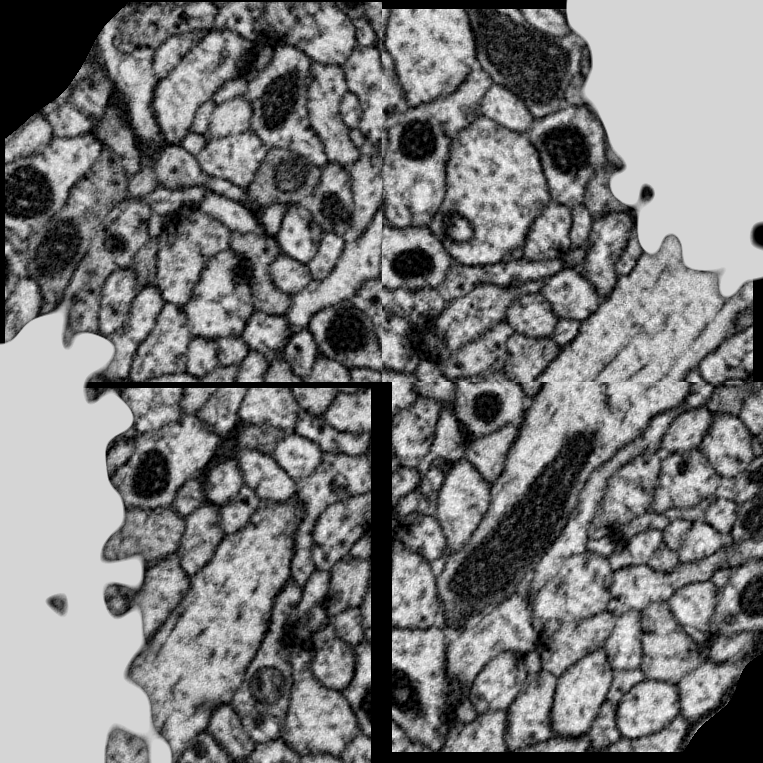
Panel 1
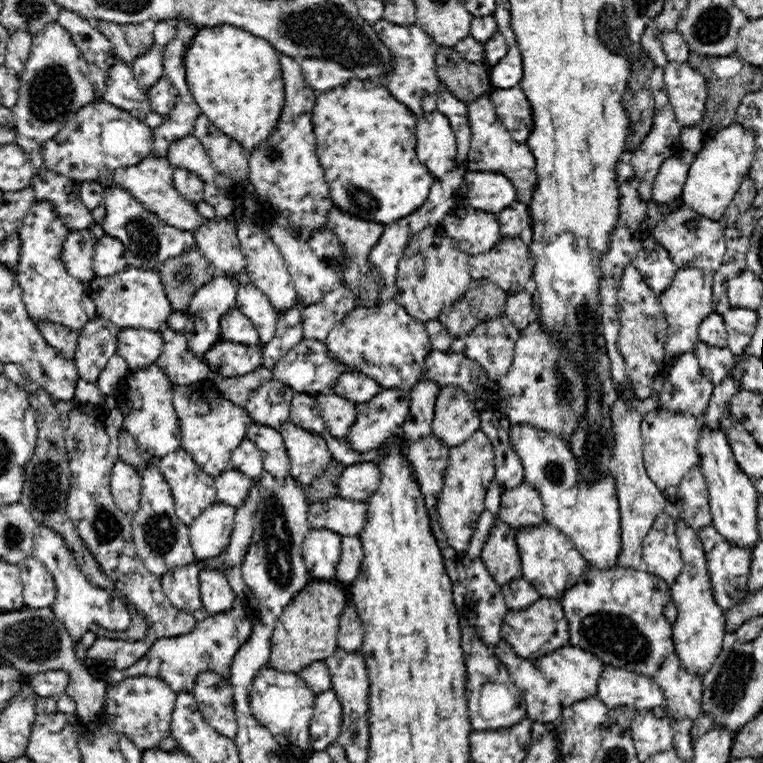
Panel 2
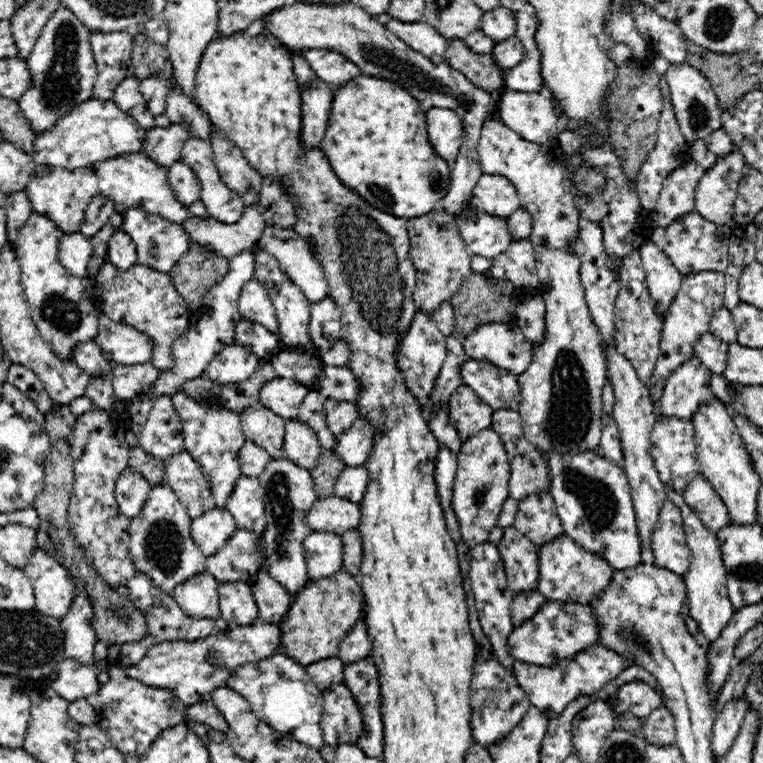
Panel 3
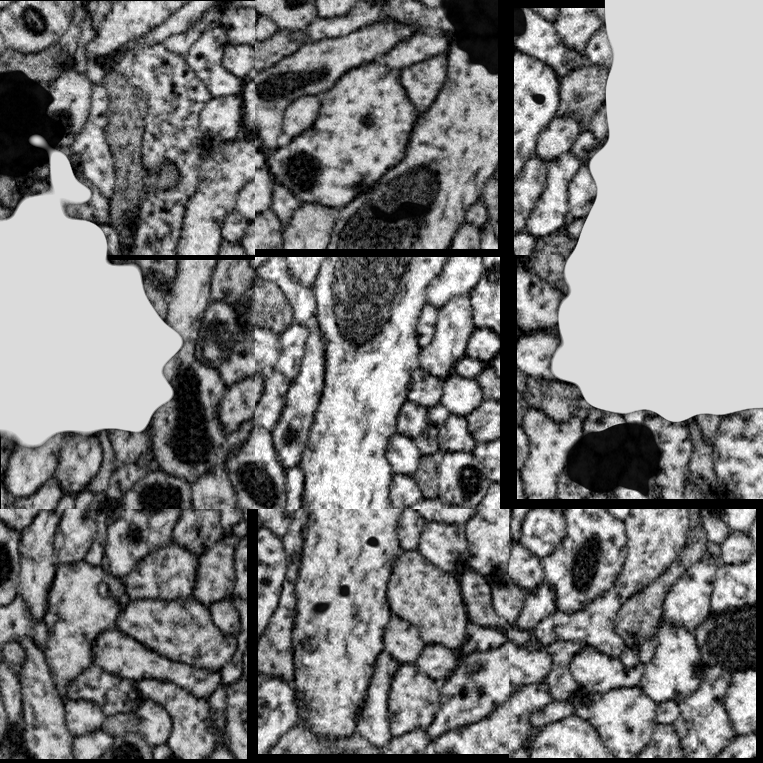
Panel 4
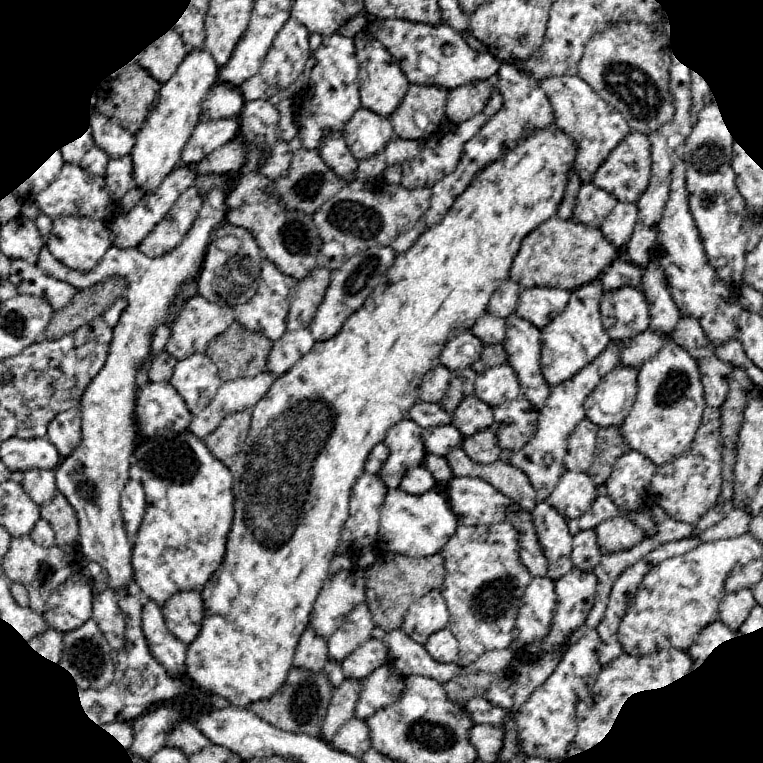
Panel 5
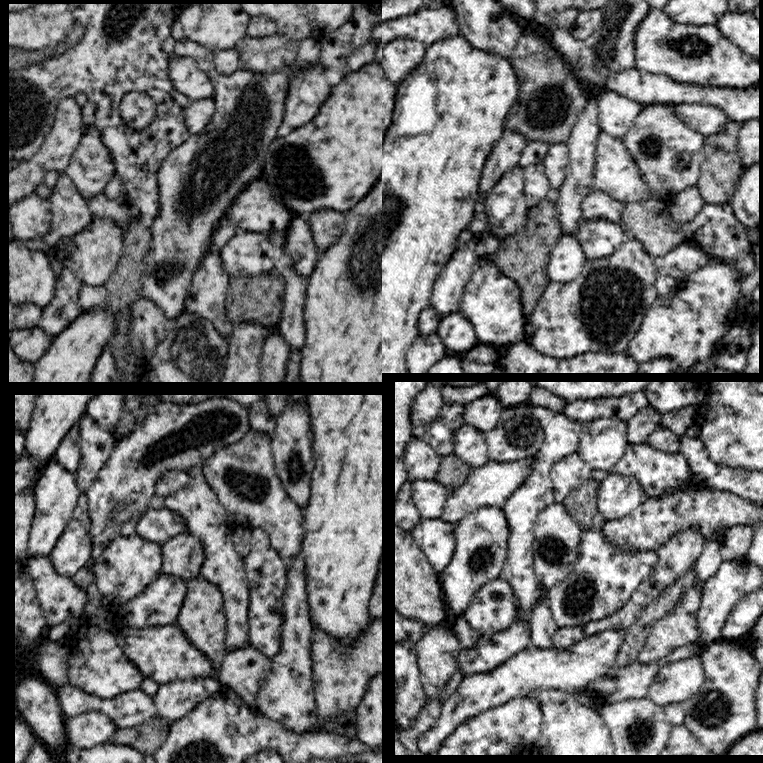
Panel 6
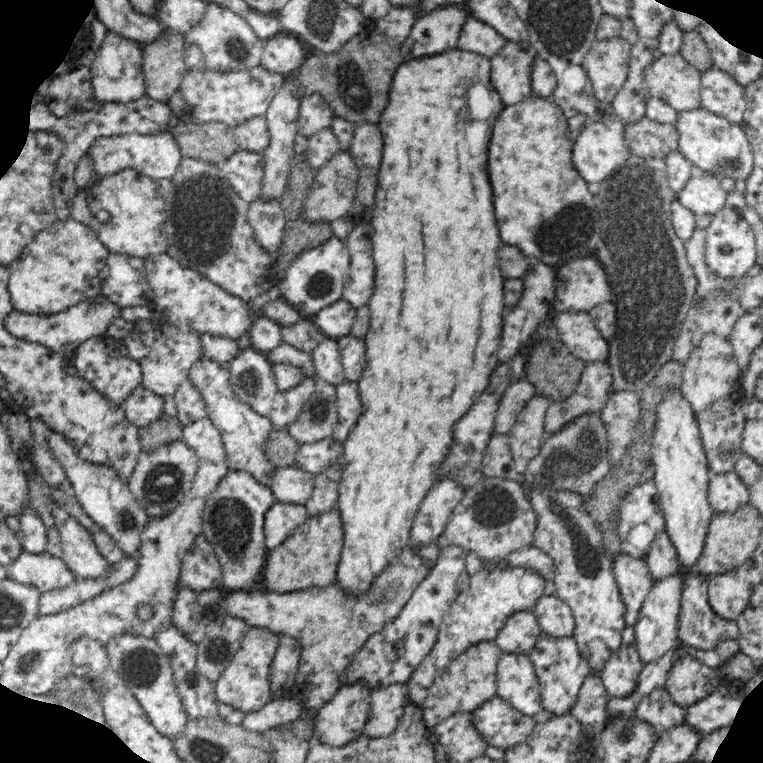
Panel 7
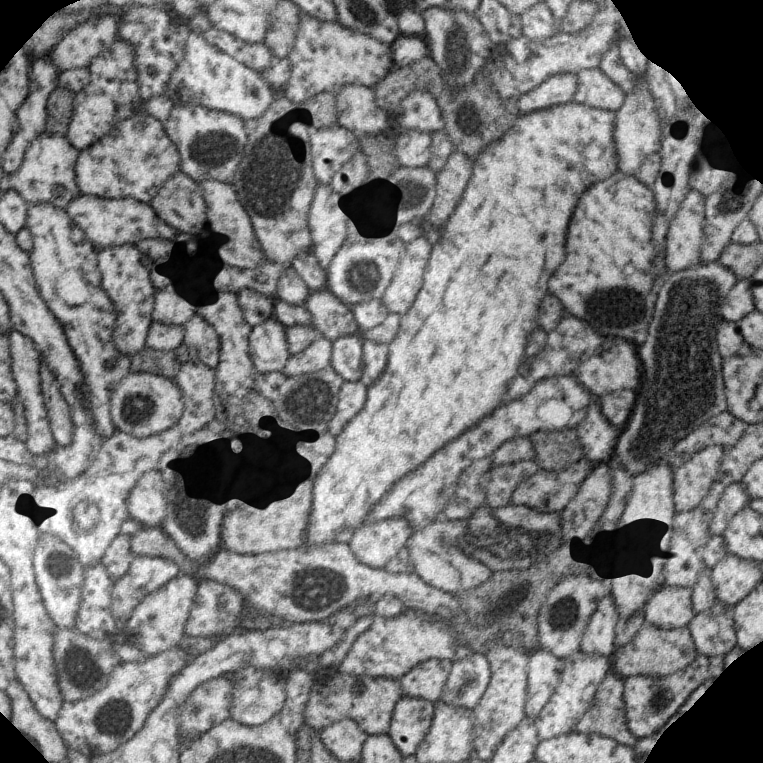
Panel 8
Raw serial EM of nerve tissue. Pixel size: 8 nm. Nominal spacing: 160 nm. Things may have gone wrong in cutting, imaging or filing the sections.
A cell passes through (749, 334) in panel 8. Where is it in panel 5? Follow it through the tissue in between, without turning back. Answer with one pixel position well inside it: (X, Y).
(19, 454)

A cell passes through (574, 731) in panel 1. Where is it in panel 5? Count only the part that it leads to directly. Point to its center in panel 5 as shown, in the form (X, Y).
(170, 121)

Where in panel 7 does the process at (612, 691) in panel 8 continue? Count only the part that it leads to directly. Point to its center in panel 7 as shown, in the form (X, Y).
(699, 628)

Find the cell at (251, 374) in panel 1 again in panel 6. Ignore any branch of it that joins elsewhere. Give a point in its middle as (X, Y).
(515, 391)

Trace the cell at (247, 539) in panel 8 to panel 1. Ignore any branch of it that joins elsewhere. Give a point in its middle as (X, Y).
(141, 538)

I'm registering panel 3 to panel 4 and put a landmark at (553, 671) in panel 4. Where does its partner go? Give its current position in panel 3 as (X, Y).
(202, 676)

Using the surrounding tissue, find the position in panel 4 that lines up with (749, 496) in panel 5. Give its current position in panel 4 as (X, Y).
(706, 570)

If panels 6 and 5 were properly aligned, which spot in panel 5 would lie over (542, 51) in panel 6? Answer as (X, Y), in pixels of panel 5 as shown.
(257, 721)

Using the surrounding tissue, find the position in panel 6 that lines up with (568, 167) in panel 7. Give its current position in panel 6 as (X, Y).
(312, 112)

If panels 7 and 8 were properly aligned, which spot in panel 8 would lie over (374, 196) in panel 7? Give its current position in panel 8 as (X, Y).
(440, 205)

